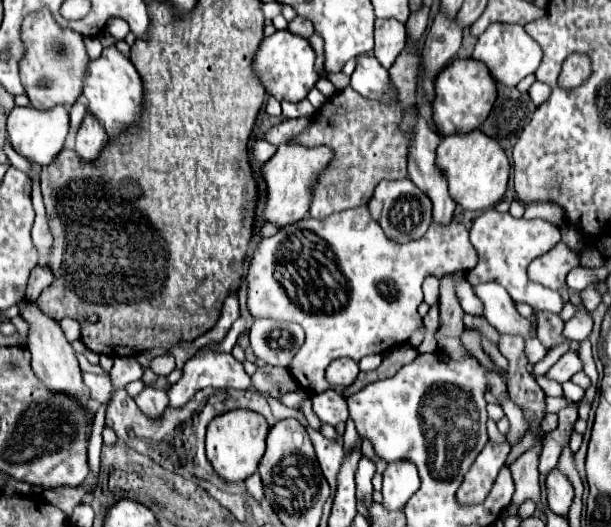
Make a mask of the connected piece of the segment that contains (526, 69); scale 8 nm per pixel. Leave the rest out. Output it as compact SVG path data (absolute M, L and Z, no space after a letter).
M492 23L478 39L472 59L484 63L494 77L496 83L502 83L506 87L514 87L520 79L534 73L542 61L542 49L536 45L528 33L524 33L524 27L520 25L508 25L508 23Z

